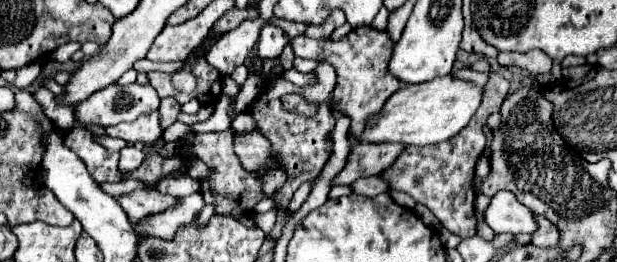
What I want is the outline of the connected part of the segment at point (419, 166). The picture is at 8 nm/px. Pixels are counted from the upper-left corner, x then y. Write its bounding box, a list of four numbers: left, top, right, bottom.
[381,59,509,237]

